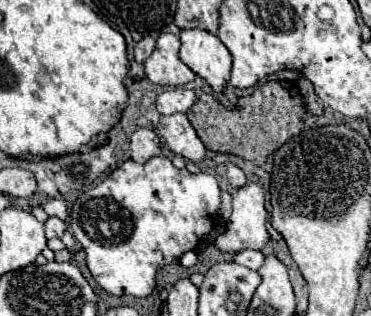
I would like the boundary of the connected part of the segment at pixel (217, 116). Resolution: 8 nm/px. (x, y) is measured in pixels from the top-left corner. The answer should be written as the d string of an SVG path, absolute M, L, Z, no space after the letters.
M266 81L252 95L242 97L238 101L240 109L228 111L222 103L218 103L212 95L200 95L194 107L186 113L198 137L206 145L206 149L234 153L244 159L262 165L278 147L282 147L288 139L302 131L302 115L304 105L298 89L294 87L294 97L288 89L284 89L278 81Z

